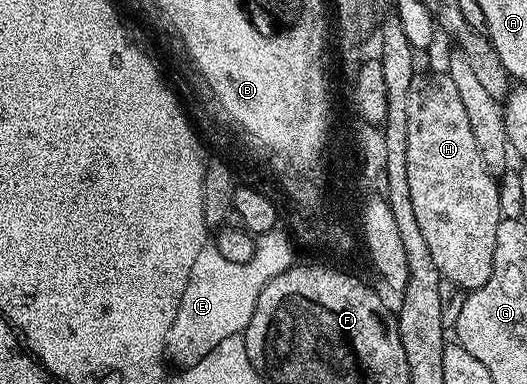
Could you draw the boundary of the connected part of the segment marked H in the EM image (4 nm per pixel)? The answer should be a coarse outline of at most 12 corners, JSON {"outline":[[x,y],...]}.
{"outline":[[447,72],[408,93],[410,200],[441,279],[490,280],[498,182]]}

